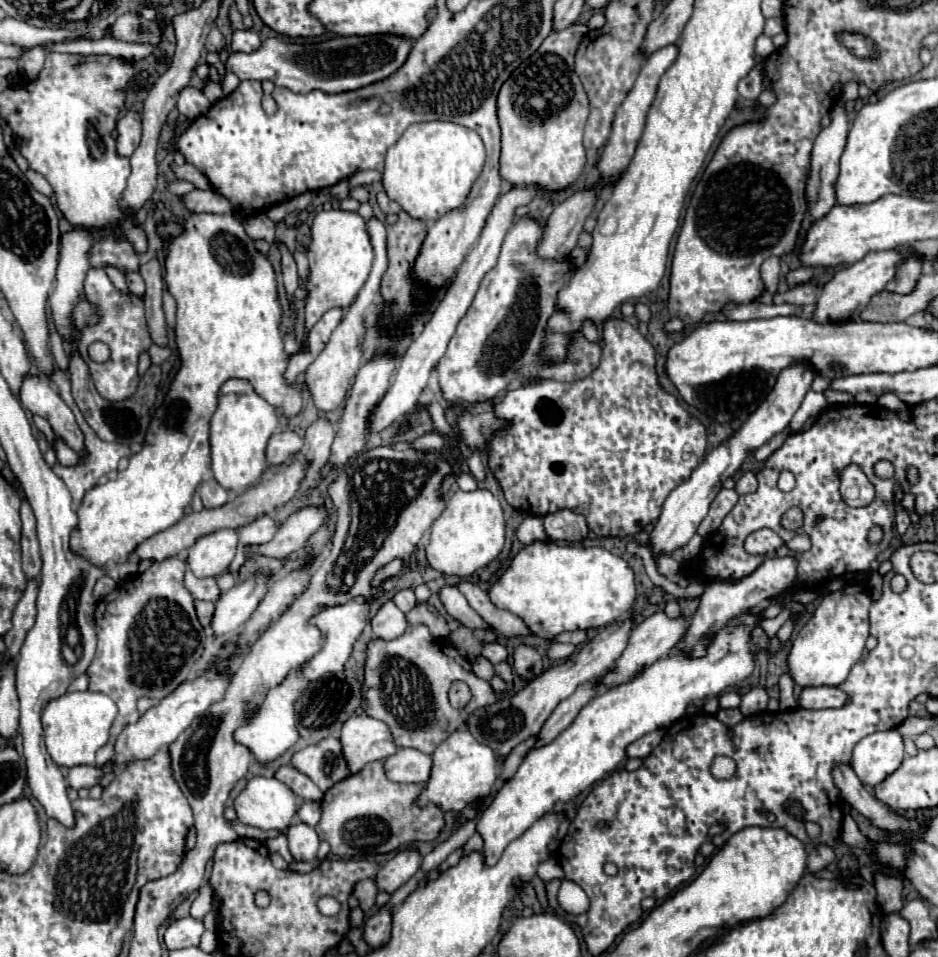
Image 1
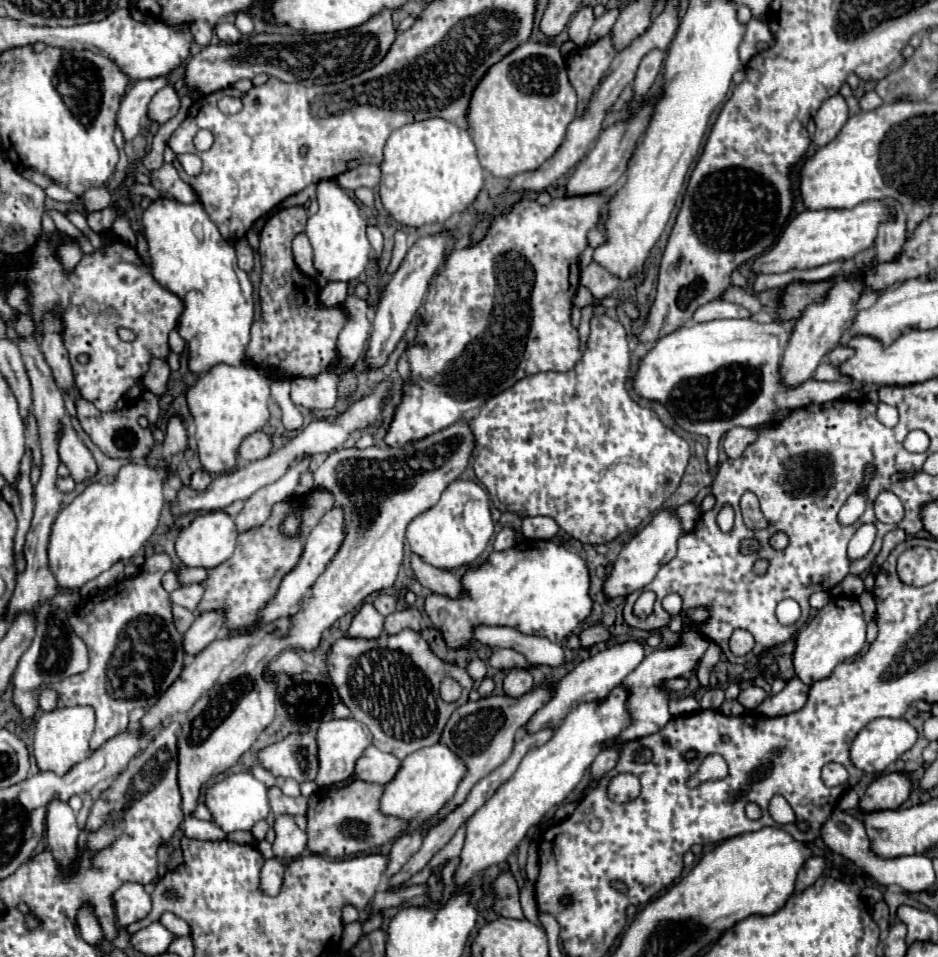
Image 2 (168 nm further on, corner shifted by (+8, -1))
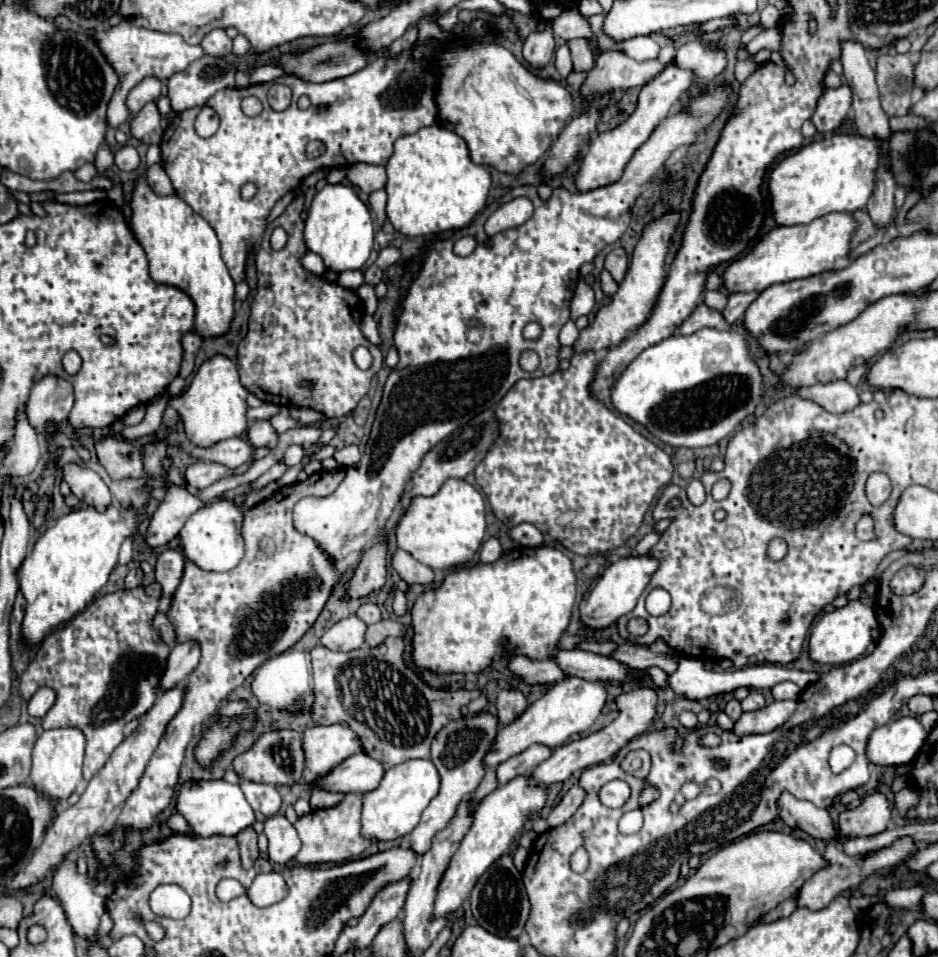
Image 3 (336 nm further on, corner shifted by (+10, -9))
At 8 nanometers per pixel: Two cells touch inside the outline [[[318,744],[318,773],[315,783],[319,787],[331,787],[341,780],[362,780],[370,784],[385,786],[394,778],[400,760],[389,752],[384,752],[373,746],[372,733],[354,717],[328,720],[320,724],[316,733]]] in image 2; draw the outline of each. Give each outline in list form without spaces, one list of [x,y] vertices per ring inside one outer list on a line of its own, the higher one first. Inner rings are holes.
[[[354,717],[328,720],[320,724],[316,733],[318,744],[318,773],[315,783],[319,787],[331,787],[335,782],[351,779],[356,760],[368,746],[373,745],[372,733]]]
[[[370,745],[356,760],[351,780],[385,786],[394,778],[398,768],[400,760],[396,756]]]

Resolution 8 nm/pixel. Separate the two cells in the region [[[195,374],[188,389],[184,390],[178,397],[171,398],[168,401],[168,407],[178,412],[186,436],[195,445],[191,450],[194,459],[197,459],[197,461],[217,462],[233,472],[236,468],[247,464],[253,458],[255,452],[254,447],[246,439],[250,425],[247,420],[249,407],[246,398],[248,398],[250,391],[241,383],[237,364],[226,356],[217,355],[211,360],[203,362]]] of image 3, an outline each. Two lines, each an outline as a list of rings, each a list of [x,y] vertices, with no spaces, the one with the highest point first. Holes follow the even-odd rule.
[[[217,355],[203,362],[195,374],[188,389],[168,401],[168,407],[178,412],[190,442],[195,447],[211,448],[222,440],[246,436],[250,425],[246,398],[250,391],[241,383],[237,364],[226,356]]]
[[[243,436],[222,440],[211,448],[193,447],[191,455],[197,461],[217,462],[233,472],[247,464],[253,458],[254,452],[254,447],[247,442],[246,436]]]

